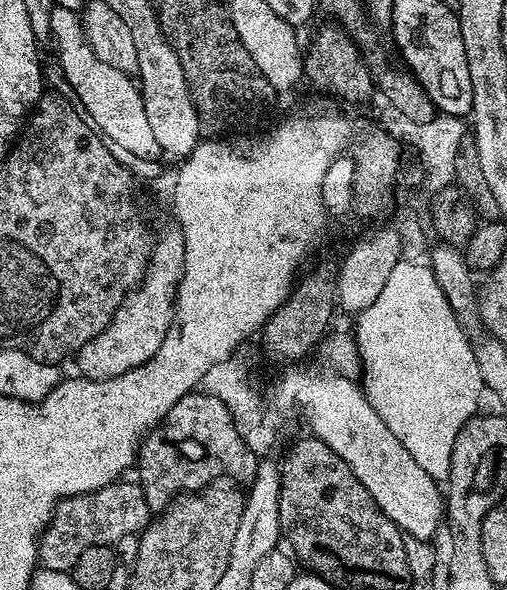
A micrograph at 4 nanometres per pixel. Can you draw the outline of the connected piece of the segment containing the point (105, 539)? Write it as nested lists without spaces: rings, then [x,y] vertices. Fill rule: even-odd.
[[[119,480],[94,492],[68,496],[62,500],[45,528],[37,548],[41,567],[69,573],[83,550],[94,545],[115,545],[128,533],[139,535],[151,523],[152,513],[143,488],[135,481]]]

